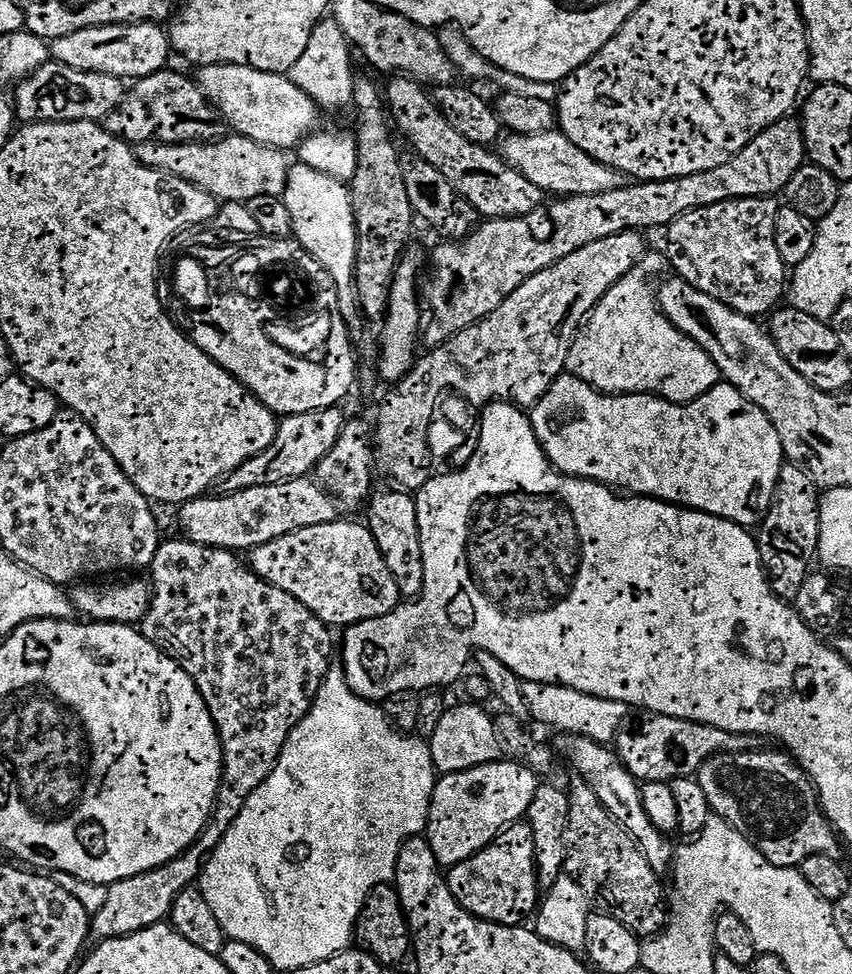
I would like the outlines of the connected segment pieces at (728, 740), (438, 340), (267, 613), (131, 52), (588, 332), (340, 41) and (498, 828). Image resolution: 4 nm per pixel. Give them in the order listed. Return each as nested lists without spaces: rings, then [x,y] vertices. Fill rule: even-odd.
[[[649,715],[641,724],[625,727],[614,741],[614,751],[637,782],[667,785],[683,776],[695,777],[710,758],[727,752],[750,752],[757,747],[754,736],[743,736],[714,726],[669,716]]]
[[[749,144],[744,149],[748,152],[748,156],[743,156],[740,152],[730,162],[714,170],[673,180],[632,182],[618,190],[608,190],[606,194],[565,195],[563,198],[553,199],[556,200],[553,204],[551,201],[547,206],[525,216],[506,218],[499,222],[485,219],[463,240],[440,242],[432,252],[432,269],[429,272],[427,269],[426,279],[422,284],[423,343],[425,340],[428,346],[444,344],[454,334],[474,326],[482,318],[498,310],[498,306],[502,306],[505,298],[514,294],[514,290],[518,290],[518,286],[522,286],[526,278],[554,266],[554,262],[562,262],[566,254],[574,254],[574,250],[582,246],[590,246],[590,242],[598,242],[602,238],[610,238],[614,234],[622,234],[629,230],[660,227],[663,229],[690,211],[736,199],[736,192],[740,192],[740,188],[744,188],[744,192],[748,192],[748,188],[756,188],[756,184],[760,184],[760,176],[764,176],[764,180],[768,180],[768,176],[772,176],[772,180],[776,180],[776,176],[784,180],[784,172],[780,172],[780,168],[772,168],[772,160],[768,160],[768,156],[756,156],[756,148],[752,148]]]
[[[187,538],[179,539],[165,539],[154,554],[150,569],[152,580],[148,613],[144,615],[142,631],[153,646],[165,652],[171,660],[177,660],[198,686],[216,723],[220,745],[224,747],[224,773],[211,821],[183,854],[146,874],[134,874],[134,878],[108,885],[102,910],[98,910],[90,920],[90,936],[96,942],[129,936],[155,924],[165,923],[171,917],[174,902],[182,890],[193,887],[199,881],[213,850],[222,838],[226,838],[226,830],[234,826],[238,814],[242,814],[242,806],[250,794],[254,794],[254,790],[258,790],[258,786],[262,786],[274,770],[276,759],[282,754],[290,734],[312,709],[330,667],[328,659],[332,656],[333,633],[329,625],[323,624],[313,612],[306,610],[298,598],[266,582],[245,561],[243,564],[240,561],[243,559],[235,552],[193,544]]]
[[[141,22],[139,24],[101,24],[98,28],[78,30],[74,34],[66,34],[62,38],[51,41],[50,56],[57,64],[65,64],[74,70],[101,72],[116,76],[125,82],[135,82],[155,72],[165,71],[169,67],[170,41],[168,33],[159,23]]]
[[[645,255],[640,265],[630,274],[626,274],[619,280],[608,293],[598,302],[598,306],[580,329],[576,340],[572,343],[572,349],[568,355],[567,371],[577,376],[582,382],[586,382],[597,392],[626,396],[629,394],[643,394],[646,396],[660,396],[671,404],[688,404],[697,400],[702,394],[706,394],[714,385],[721,383],[722,377],[718,366],[682,330],[675,328],[664,317],[664,311],[660,308],[657,289],[651,284],[652,276],[659,277],[660,271],[666,268],[666,260],[663,255]]]
[[[325,18],[316,24],[305,53],[291,67],[288,77],[315,101],[317,107],[324,110],[344,105],[347,107],[353,98],[356,77],[355,70],[352,70],[351,53],[352,46],[338,23],[333,18]]]
[[[501,758],[486,766],[441,775],[430,802],[426,838],[441,866],[460,864],[478,854],[512,824],[521,823],[541,781],[526,764]]]

